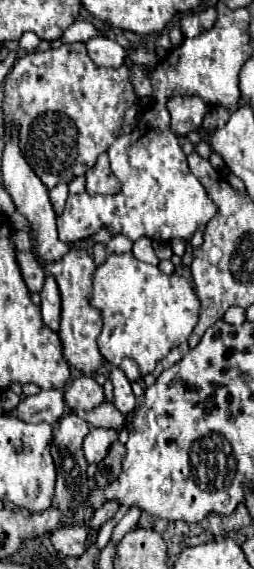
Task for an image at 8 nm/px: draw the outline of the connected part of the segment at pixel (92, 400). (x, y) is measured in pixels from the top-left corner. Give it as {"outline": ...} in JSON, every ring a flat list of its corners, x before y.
{"outline":[[81,375,71,381,71,385,65,389,65,403,71,409,77,411,91,411,105,403,103,385,99,385,93,377]]}

